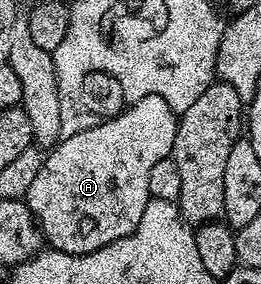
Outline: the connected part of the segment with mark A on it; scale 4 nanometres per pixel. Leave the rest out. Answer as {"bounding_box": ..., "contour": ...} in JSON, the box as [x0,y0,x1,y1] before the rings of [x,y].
{"bounding_box":[27,95,177,255],"contour":[[[143,95],[136,100],[138,103],[126,106],[120,115],[114,115],[111,119],[98,122],[98,127],[89,127],[86,131],[77,131],[70,139],[62,138],[60,142],[52,148],[50,155],[44,156],[39,173],[35,177],[35,181],[31,181],[27,192],[27,206],[36,222],[39,224],[39,231],[42,236],[49,238],[48,246],[55,251],[63,251],[67,255],[86,255],[92,251],[97,251],[101,247],[108,247],[110,243],[115,243],[119,239],[130,235],[139,225],[139,221],[145,212],[145,205],[149,202],[151,196],[149,186],[147,185],[147,177],[151,173],[151,165],[155,165],[155,161],[166,158],[173,150],[173,142],[177,136],[177,119],[171,114],[168,105],[164,99],[157,95]]]}

